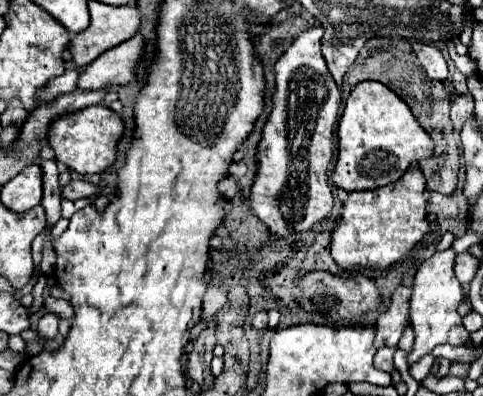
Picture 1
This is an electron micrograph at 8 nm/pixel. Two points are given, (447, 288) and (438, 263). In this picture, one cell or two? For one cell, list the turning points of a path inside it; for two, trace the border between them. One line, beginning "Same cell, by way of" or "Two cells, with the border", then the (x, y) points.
Same cell, by way of (439, 288)

